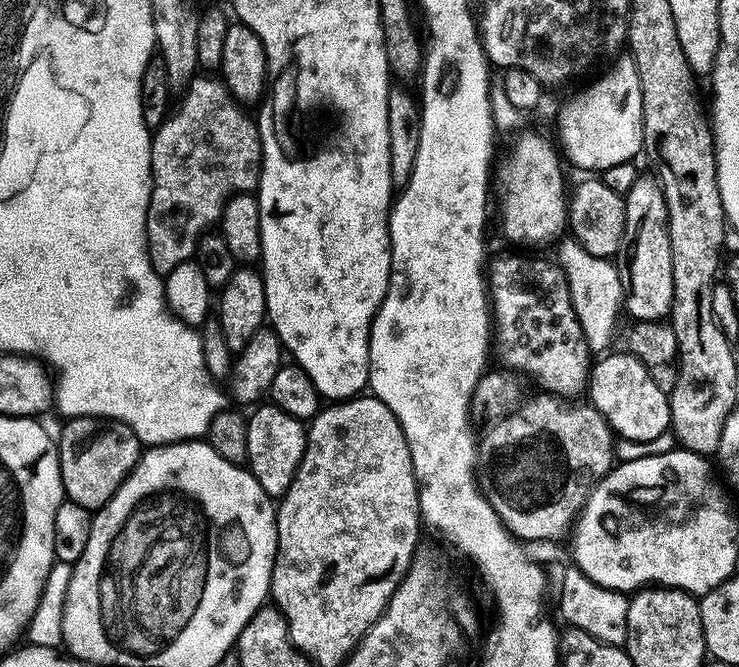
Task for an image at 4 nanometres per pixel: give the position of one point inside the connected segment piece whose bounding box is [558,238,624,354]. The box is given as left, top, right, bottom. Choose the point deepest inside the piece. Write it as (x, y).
(598, 295)

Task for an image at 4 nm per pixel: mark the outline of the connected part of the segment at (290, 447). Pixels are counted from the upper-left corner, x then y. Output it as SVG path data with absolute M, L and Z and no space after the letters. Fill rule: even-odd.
M264 402L251 409L246 430L246 467L268 496L279 498L286 494L286 490L290 490L290 482L294 482L294 474L302 462L307 441L305 421L286 414L286 410L276 404Z

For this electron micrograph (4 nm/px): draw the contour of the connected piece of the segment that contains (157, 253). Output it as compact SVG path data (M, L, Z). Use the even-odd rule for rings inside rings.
M197 75L192 83L187 85L188 97L180 109L177 112L175 109L163 126L151 133L152 193L148 203L146 230L150 266L154 266L154 270L161 278L168 276L170 270L174 270L174 266L193 259L192 224L197 224L200 230L215 225L228 199L241 194L255 193L260 186L262 142L257 121L253 117L251 120L244 113L247 111L232 96L232 91L224 84L223 79L211 80L208 76L211 75Z

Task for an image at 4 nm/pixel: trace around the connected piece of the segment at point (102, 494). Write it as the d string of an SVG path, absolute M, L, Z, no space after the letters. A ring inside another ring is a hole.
M77 416L58 432L60 449L60 473L67 499L78 502L78 506L98 510L114 498L118 486L134 470L140 460L142 445L134 430L126 424L113 423L104 428L105 421L94 416ZM104 428L104 429L103 429ZM101 431L101 432L100 432ZM92 432L100 432L92 440Z

